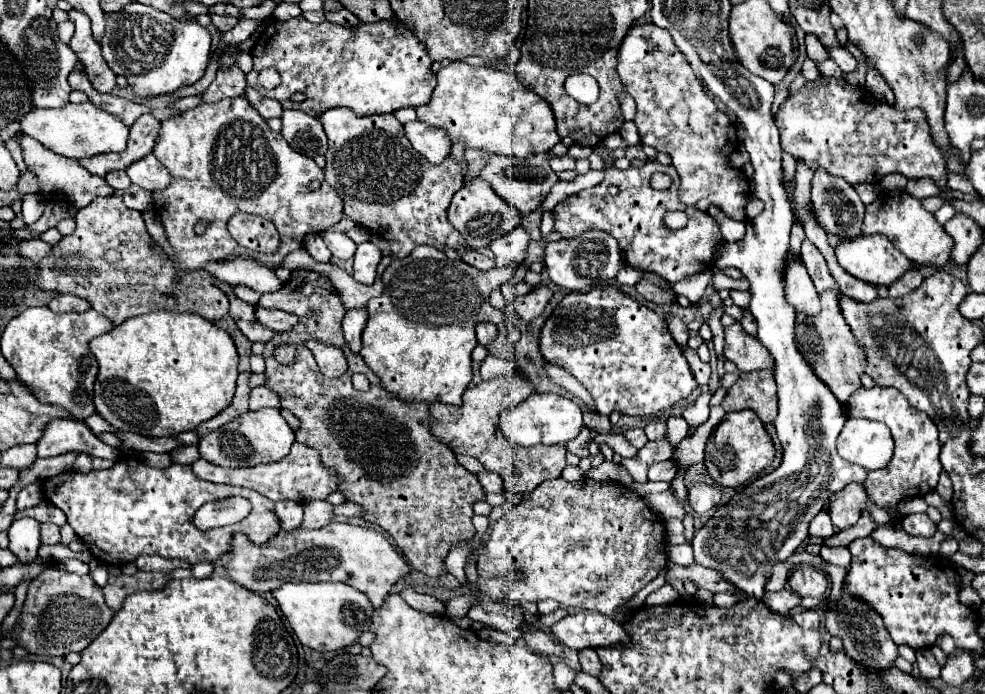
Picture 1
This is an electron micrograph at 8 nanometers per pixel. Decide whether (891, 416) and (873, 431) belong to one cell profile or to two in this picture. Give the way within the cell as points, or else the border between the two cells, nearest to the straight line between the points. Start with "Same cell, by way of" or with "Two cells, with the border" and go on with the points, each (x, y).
Two cells, with the border (849, 417), (880, 421), (886, 424), (892, 433), (892, 438), (895, 442), (892, 461), (881, 470), (869, 471)

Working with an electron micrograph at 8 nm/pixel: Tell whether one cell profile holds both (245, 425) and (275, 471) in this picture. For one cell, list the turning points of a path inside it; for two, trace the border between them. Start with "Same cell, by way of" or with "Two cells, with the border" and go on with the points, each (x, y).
Two cells, with the border (200, 458), (224, 468), (247, 468), (270, 462), (278, 462), (278, 460), (285, 458), (290, 453), (291, 447), (295, 442)

